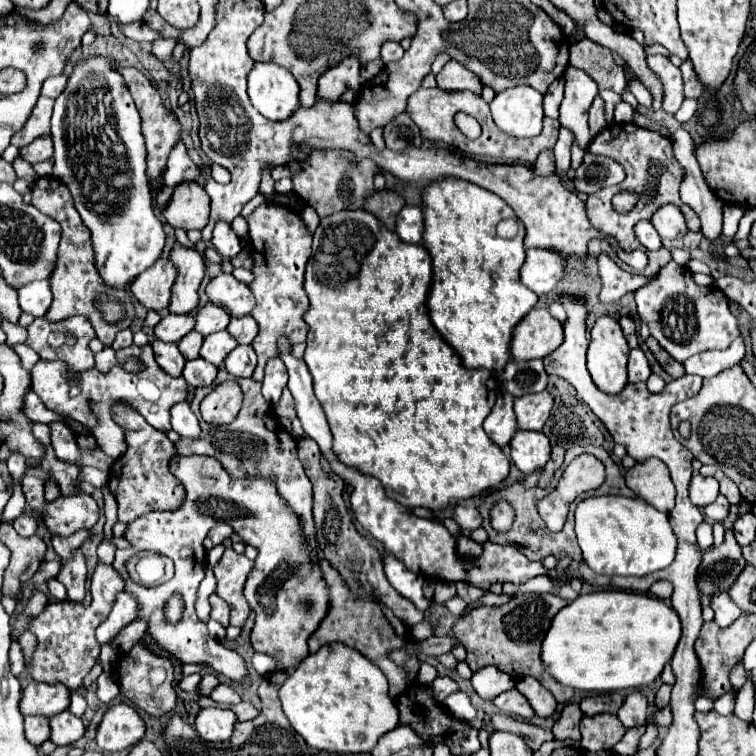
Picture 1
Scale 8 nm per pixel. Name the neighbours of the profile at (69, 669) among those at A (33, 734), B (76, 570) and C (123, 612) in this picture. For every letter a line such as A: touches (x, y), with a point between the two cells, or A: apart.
A: apart
B: touches (73, 601)
C: touches (107, 617)

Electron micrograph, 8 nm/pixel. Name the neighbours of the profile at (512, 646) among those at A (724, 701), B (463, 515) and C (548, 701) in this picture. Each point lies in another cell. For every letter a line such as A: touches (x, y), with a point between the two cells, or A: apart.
A: apart
B: apart
C: touches (541, 684)

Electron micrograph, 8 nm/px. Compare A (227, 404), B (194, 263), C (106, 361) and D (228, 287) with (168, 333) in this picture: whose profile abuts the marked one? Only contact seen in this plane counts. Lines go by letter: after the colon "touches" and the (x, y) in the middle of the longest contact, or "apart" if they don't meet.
A: apart
B: touches (177, 313)
C: apart
D: apart

